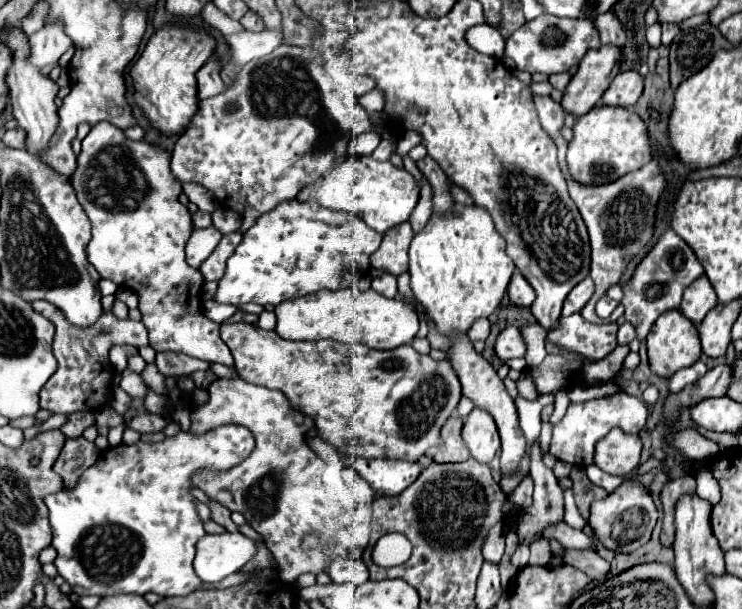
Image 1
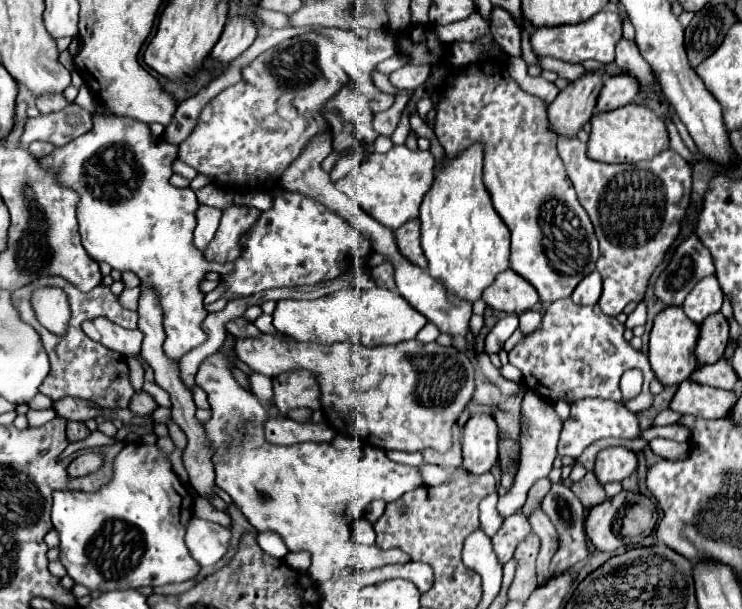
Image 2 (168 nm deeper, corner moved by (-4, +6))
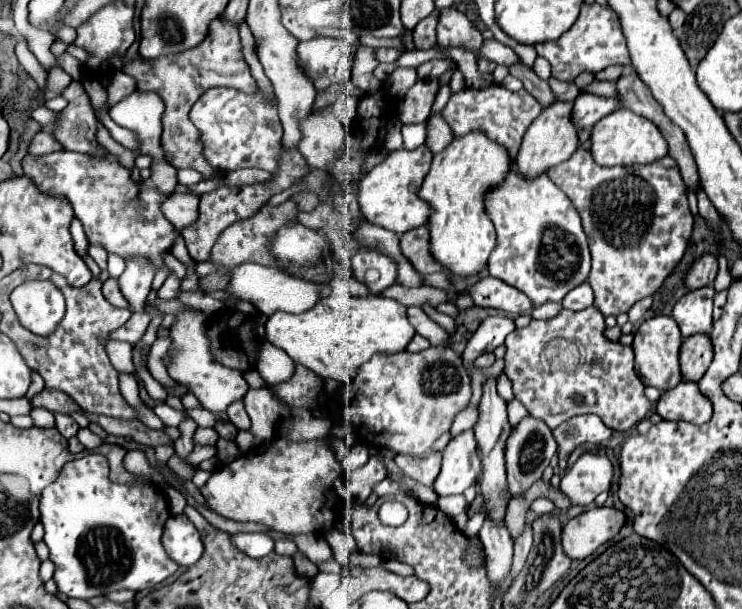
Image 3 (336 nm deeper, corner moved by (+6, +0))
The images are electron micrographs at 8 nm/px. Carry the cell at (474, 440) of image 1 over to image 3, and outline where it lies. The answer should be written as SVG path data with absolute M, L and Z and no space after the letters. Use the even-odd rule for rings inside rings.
M465 430L443 450L443 468L433 488L437 494L463 494L481 476L481 462L477 456L477 444L473 430Z

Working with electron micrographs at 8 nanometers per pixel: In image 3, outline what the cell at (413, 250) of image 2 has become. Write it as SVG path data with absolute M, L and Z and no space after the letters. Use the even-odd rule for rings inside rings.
M419 226L419 228L413 228L405 234L401 234L399 246L401 246L401 252L405 254L405 258L421 274L433 274L433 272L443 270L439 262L429 258L431 254L429 254L429 230L427 230L427 226Z

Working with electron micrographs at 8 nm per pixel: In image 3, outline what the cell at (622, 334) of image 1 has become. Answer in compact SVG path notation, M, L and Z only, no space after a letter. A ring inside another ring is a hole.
M649 296L649 298L643 298L641 302L637 302L637 304L633 304L631 306L631 310L627 312L629 314L629 322L631 324L635 324L635 322L639 322L641 318L643 318L643 314L649 310L649 306L651 306L651 302L653 302L653 298Z

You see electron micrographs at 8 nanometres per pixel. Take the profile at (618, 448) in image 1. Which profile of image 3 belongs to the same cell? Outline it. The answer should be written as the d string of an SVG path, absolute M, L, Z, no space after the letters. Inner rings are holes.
M585 452L561 478L561 490L577 506L589 506L597 494L611 488L613 464L605 454Z

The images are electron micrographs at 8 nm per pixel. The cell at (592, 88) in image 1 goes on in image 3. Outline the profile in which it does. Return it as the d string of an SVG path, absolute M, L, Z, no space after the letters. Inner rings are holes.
M553 102L547 108L541 110L541 114L533 120L533 124L527 128L525 136L523 136L523 144L519 148L517 154L517 168L523 176L537 176L547 172L551 166L561 164L565 160L571 158L571 154L577 150L579 146L579 138L577 138L577 130L571 122L571 112L573 112L573 104L571 102Z

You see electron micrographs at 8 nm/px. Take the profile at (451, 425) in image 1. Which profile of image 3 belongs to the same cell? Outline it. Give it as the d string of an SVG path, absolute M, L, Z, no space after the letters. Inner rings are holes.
M431 452L429 456L421 458L421 460L397 454L395 464L409 478L413 478L425 486L433 486L433 482L437 480L437 474L441 470L441 452Z

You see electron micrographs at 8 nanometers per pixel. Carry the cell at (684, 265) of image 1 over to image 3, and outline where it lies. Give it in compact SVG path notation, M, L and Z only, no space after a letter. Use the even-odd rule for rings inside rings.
M703 254L701 258L697 258L685 272L683 276L683 284L693 290L693 288L703 288L709 286L715 280L717 274L717 256L713 254Z

